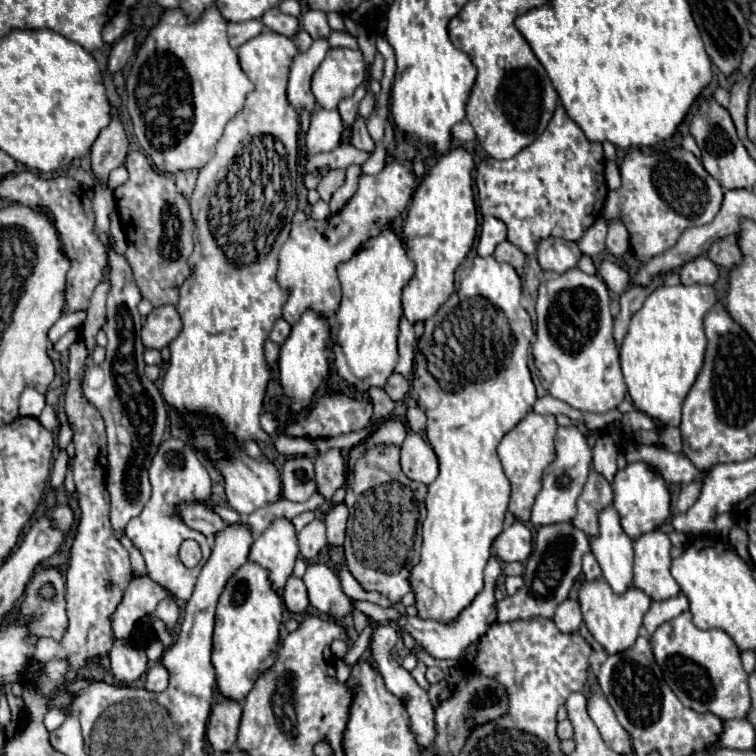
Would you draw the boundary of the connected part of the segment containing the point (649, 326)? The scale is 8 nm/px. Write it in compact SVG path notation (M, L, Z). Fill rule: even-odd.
M692 284L692 286L660 286L656 288L644 302L644 306L632 316L628 334L620 346L620 364L624 382L628 386L628 394L638 410L646 412L650 418L660 422L662 426L680 426L680 412L682 402L692 388L704 360L706 350L706 336L704 336L704 314L716 302L714 286L710 284Z

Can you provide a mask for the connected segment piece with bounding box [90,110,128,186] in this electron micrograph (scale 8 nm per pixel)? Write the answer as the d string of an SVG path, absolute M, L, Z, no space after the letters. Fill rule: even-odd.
M112 110L112 122L108 128L100 132L96 142L92 144L90 158L92 158L92 174L94 182L100 186L108 184L108 174L122 166L128 154L128 140L124 134L122 124L118 122L114 110Z

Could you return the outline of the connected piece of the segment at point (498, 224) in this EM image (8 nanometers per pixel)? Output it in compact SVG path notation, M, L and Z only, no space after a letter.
M486 216L482 220L482 232L480 232L480 238L478 238L478 256L490 256L494 254L494 248L496 244L504 242L506 240L506 224L500 220L500 218L494 218L494 216Z

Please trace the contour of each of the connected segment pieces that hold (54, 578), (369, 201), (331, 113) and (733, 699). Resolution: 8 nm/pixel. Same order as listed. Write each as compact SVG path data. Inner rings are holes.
M44 568L32 576L26 586L24 600L20 604L20 616L32 616L32 632L38 636L48 636L54 640L62 640L68 628L66 616L66 600L64 600L64 578L56 568ZM44 582L52 582L58 596L54 602L40 600L38 588Z
M388 164L380 174L360 176L360 186L346 208L326 220L312 220L302 210L292 218L290 238L280 250L278 258L278 284L290 292L288 302L282 310L282 318L288 324L296 324L306 310L312 310L324 318L334 316L340 306L340 280L338 266L350 260L366 240L378 236L388 228L396 216L400 216L414 192L416 176L404 164Z
M316 106L312 120L310 120L310 128L306 132L306 148L310 154L318 154L318 152L330 152L336 146L340 146L340 138L342 138L342 120L338 110L326 110Z
M686 610L680 616L664 622L650 636L656 664L664 674L664 682L694 712L710 712L720 720L744 718L750 708L748 674L742 670L740 652L734 640L724 630L698 630L692 614Z

